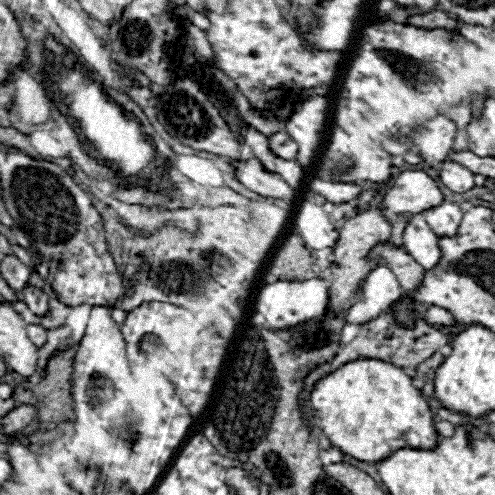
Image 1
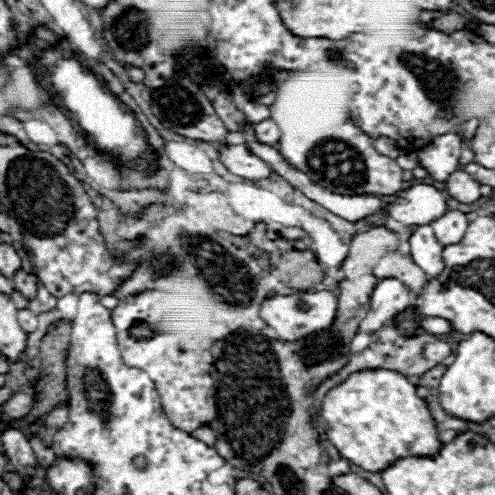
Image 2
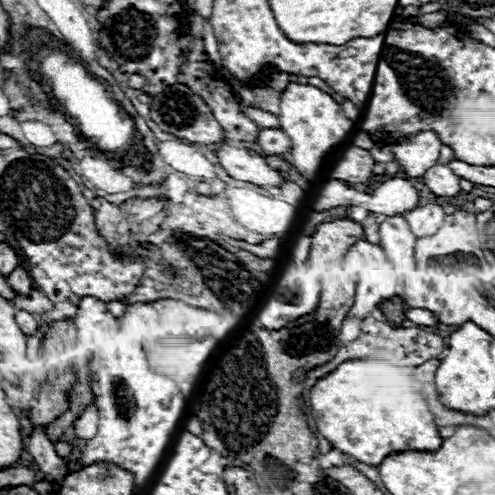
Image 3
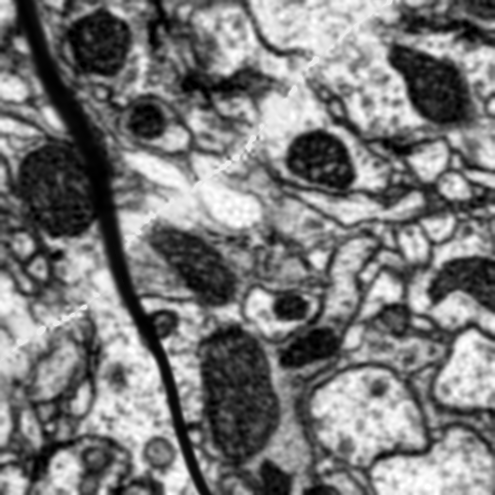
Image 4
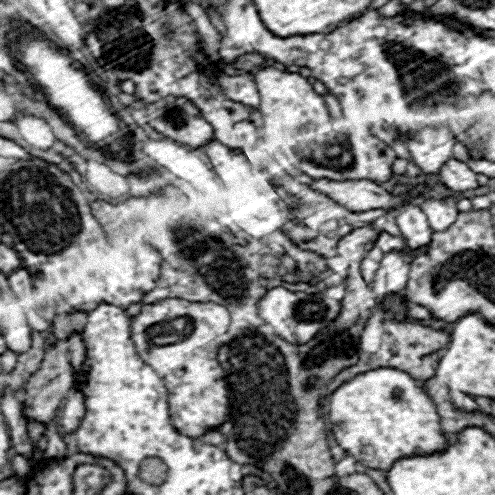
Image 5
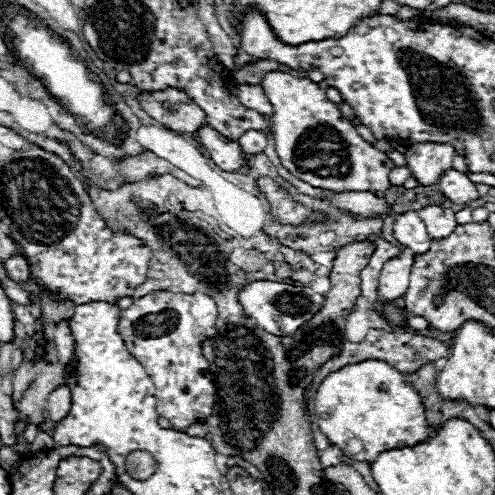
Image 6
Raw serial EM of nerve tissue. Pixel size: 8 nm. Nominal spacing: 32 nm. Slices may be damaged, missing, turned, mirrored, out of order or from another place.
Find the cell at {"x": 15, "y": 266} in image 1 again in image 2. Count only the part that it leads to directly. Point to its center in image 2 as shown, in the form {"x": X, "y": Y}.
{"x": 7, "y": 260}

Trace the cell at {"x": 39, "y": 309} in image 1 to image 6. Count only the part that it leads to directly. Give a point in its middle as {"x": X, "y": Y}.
{"x": 17, "y": 268}

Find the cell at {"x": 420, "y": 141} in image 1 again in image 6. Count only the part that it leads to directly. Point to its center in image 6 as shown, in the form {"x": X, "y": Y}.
{"x": 426, "y": 162}

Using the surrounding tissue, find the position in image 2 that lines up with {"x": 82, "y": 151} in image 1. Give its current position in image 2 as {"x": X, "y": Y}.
{"x": 77, "y": 141}

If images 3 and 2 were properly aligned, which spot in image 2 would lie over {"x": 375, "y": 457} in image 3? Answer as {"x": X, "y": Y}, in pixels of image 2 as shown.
{"x": 376, "y": 461}

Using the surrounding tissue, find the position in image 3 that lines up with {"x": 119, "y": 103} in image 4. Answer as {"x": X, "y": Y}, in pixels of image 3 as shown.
{"x": 149, "y": 92}

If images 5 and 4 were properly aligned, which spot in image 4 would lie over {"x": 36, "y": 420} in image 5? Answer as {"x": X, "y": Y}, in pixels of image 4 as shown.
{"x": 44, "y": 402}

